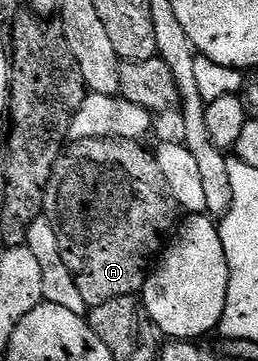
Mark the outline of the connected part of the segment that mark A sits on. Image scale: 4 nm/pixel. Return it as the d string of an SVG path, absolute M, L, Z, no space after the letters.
M79 139L70 142L62 150L61 156L53 163L53 172L45 190L45 206L43 215L49 219L58 238L59 253L63 262L74 277L75 285L79 287L80 296L89 309L103 305L103 301L115 301L115 297L127 297L144 292L145 281L151 270L151 264L160 256L167 240L172 236L179 223L179 208L163 173L159 173L159 165L154 152L144 151L140 142L132 139Z

